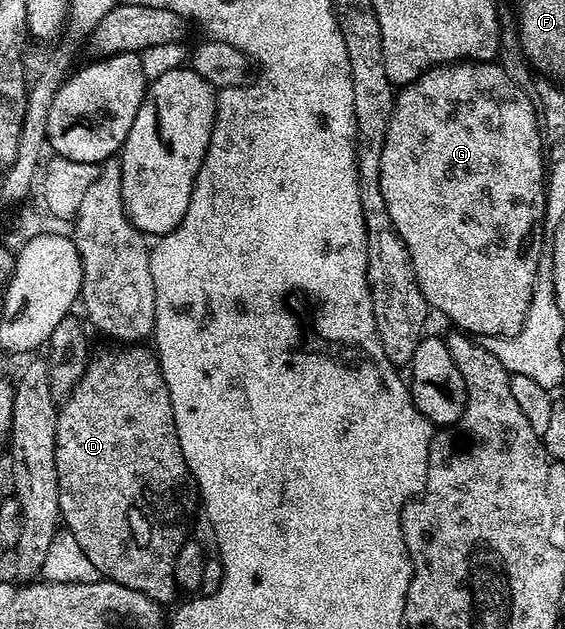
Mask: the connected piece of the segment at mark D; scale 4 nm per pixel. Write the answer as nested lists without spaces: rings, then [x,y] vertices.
[[[119,344],[116,350],[103,350],[88,361],[81,380],[73,388],[69,397],[62,399],[58,407],[57,436],[55,437],[55,463],[57,464],[57,488],[59,489],[59,516],[66,533],[81,544],[81,552],[89,556],[93,568],[108,582],[125,584],[125,588],[133,588],[133,592],[141,592],[155,602],[168,604],[177,595],[175,584],[175,561],[177,552],[189,541],[187,525],[191,522],[191,494],[187,491],[189,471],[187,461],[181,452],[181,444],[175,427],[173,404],[169,396],[169,388],[165,384],[165,376],[159,367],[159,359],[154,349],[143,344]]]

